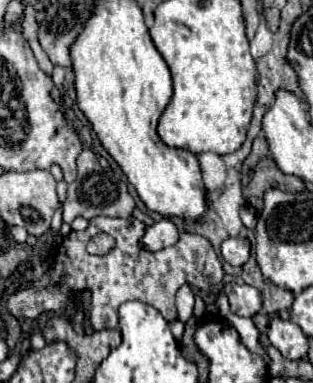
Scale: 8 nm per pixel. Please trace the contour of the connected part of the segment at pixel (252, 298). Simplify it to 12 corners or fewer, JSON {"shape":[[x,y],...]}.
{"shape":[[227,283],[231,311],[253,317],[263,307],[259,289]]}

